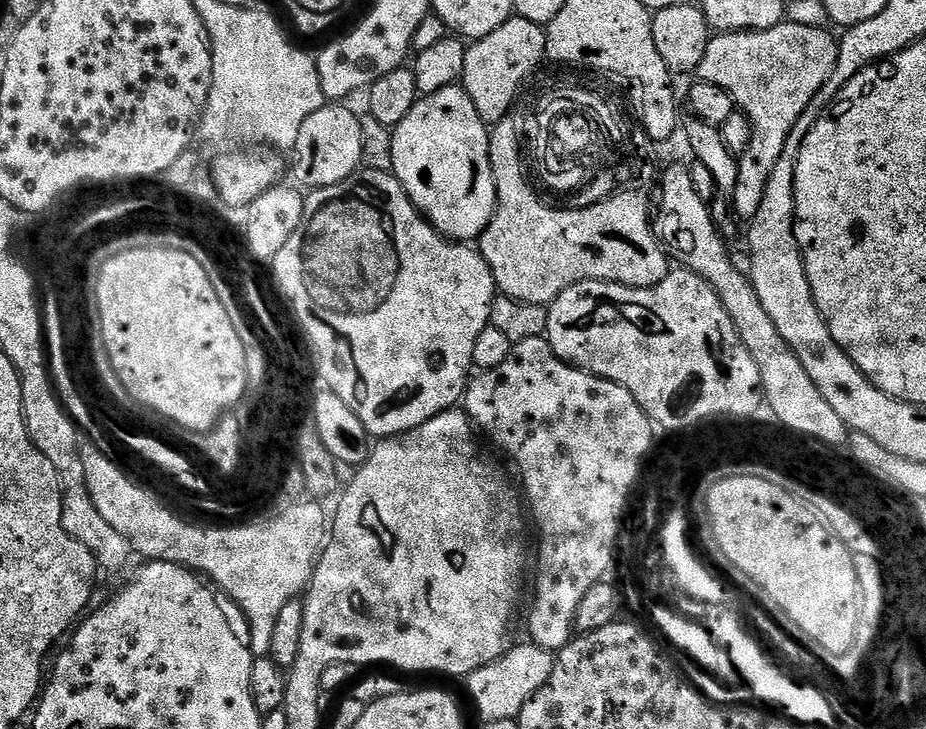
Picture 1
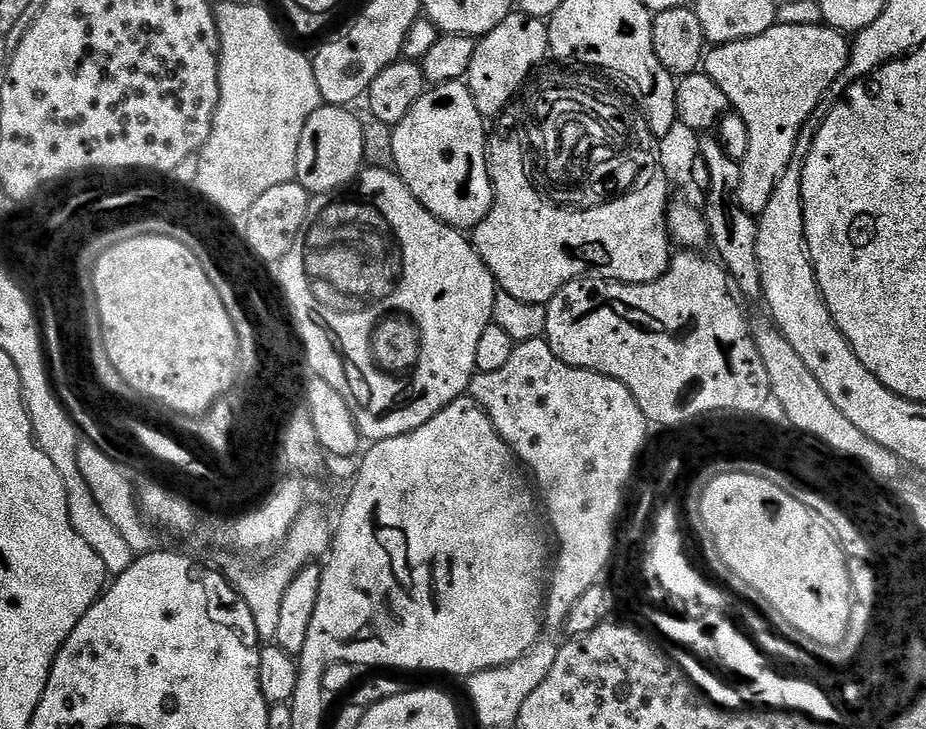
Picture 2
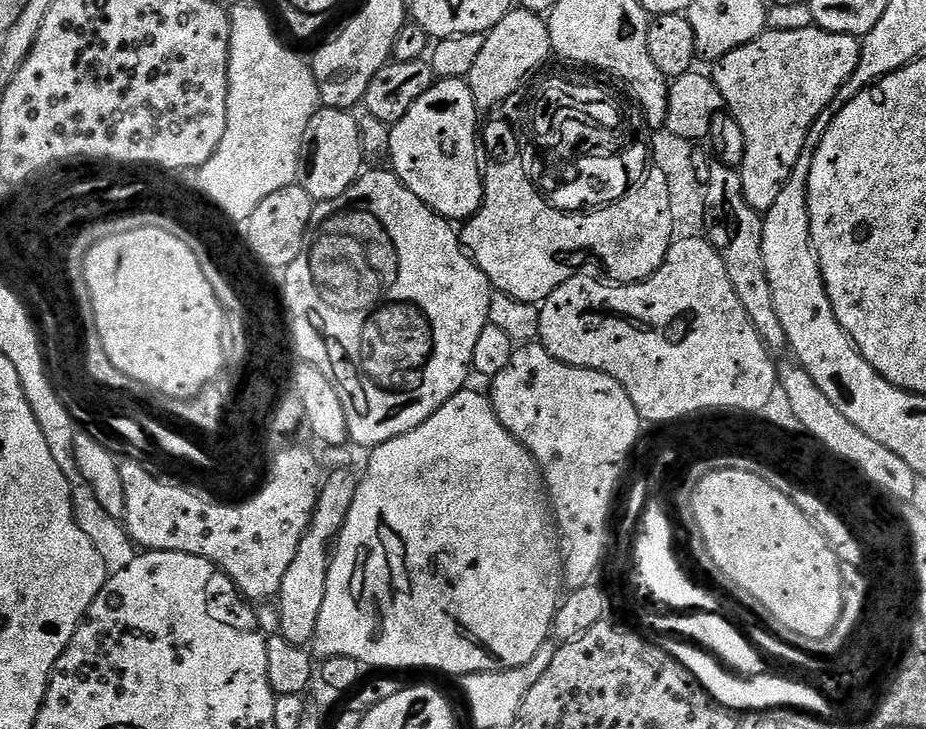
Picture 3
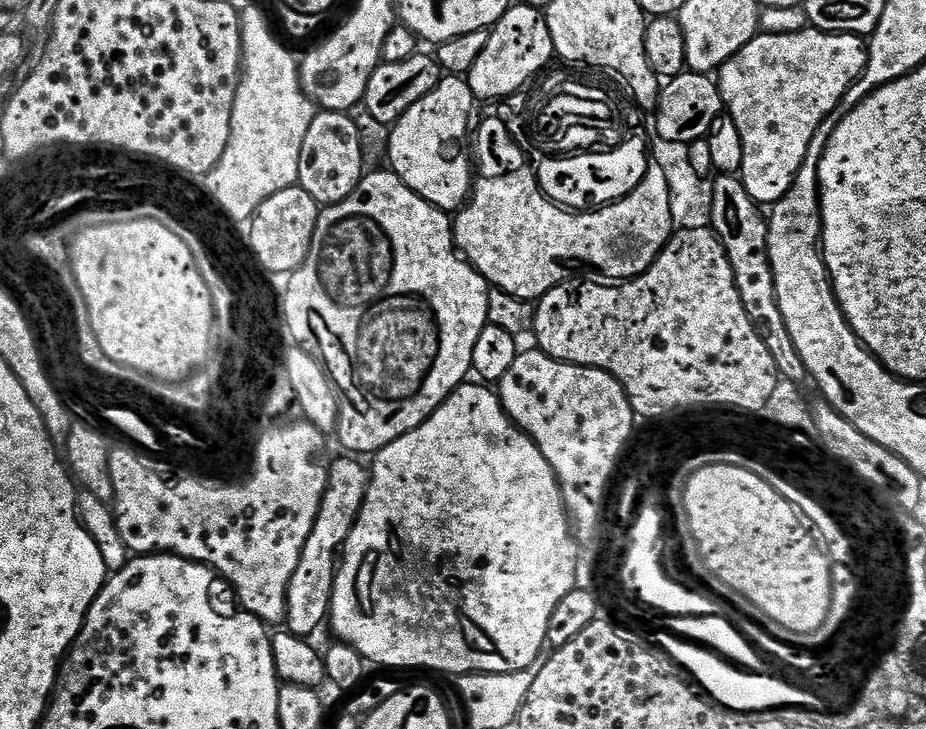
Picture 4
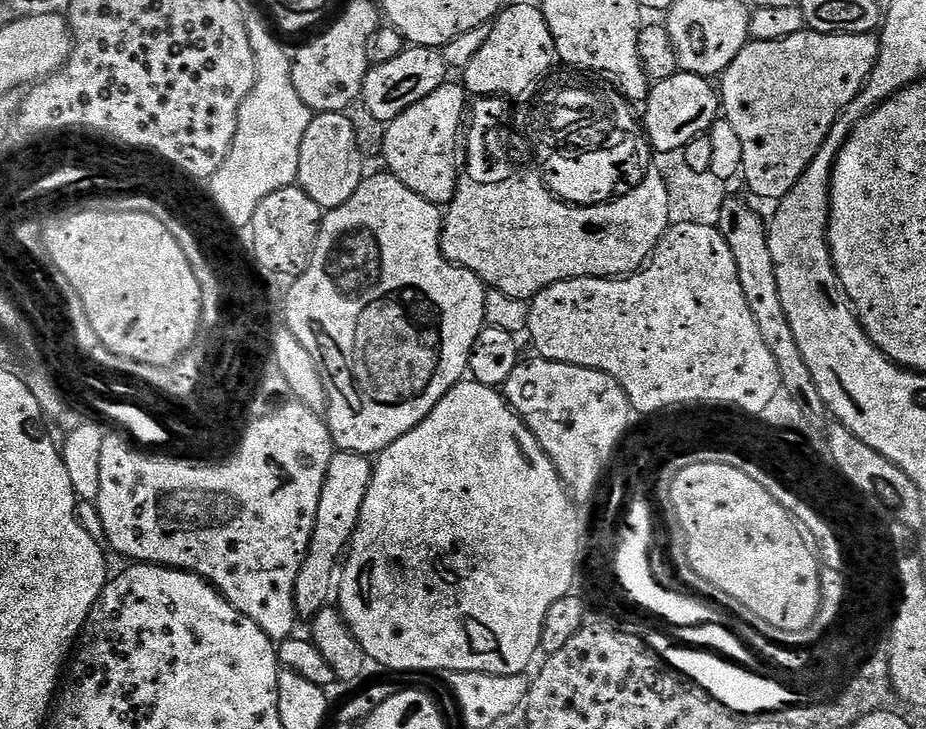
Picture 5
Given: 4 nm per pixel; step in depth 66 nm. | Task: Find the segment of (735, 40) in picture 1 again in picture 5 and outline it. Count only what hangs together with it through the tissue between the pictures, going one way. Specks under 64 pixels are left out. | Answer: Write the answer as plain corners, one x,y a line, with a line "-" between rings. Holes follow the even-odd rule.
805,30
790,34
781,40
752,40
734,58
731,66
718,80
722,116
734,126
742,141
742,180
756,196
779,202
802,178
802,174
814,162
822,142
837,127
840,115
860,99
864,85
872,77
879,61
880,42
875,35
842,34
831,36
825,32

